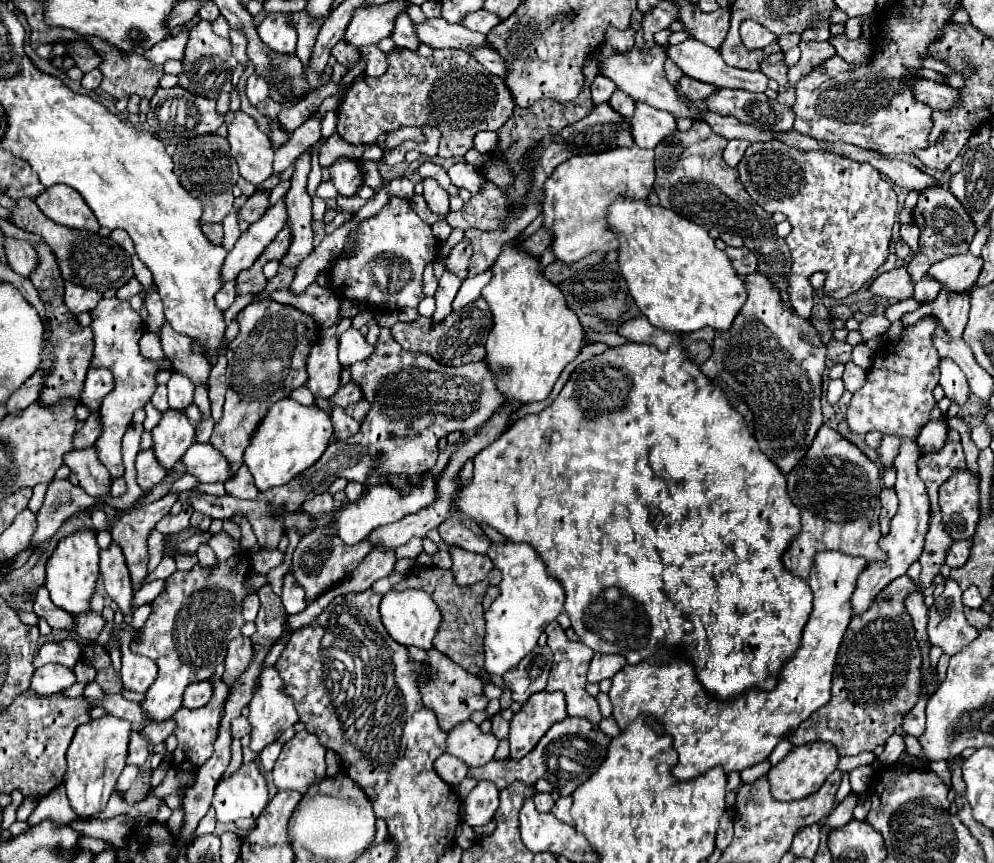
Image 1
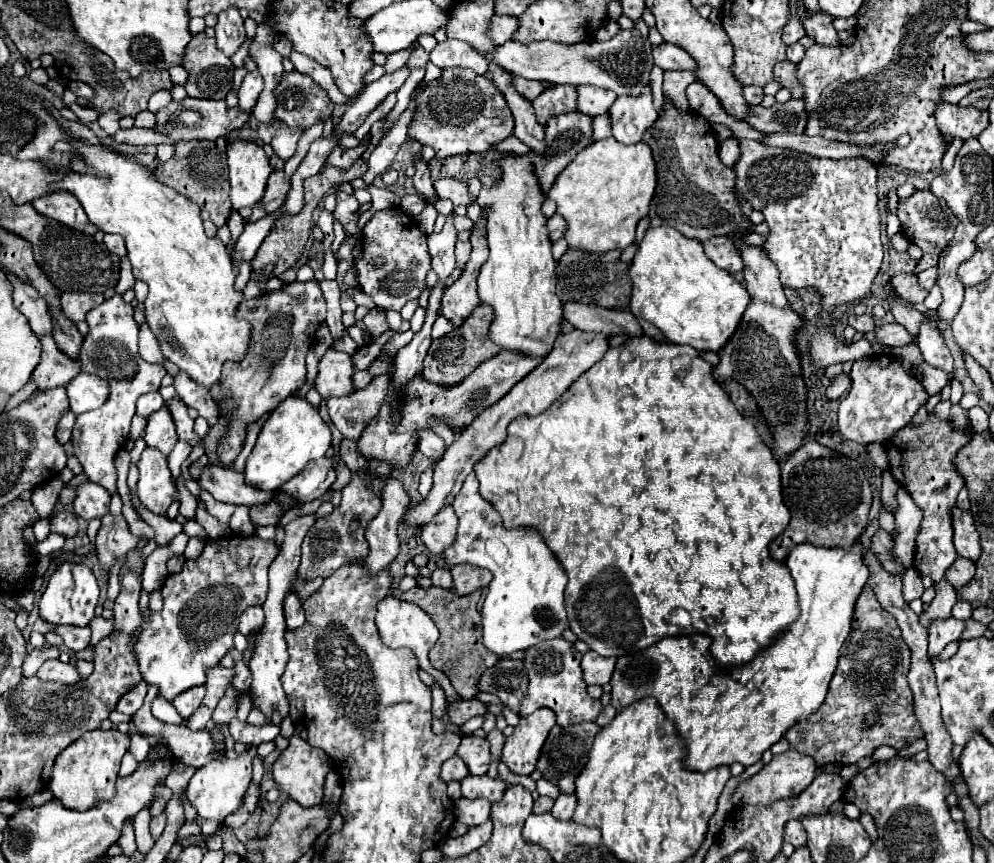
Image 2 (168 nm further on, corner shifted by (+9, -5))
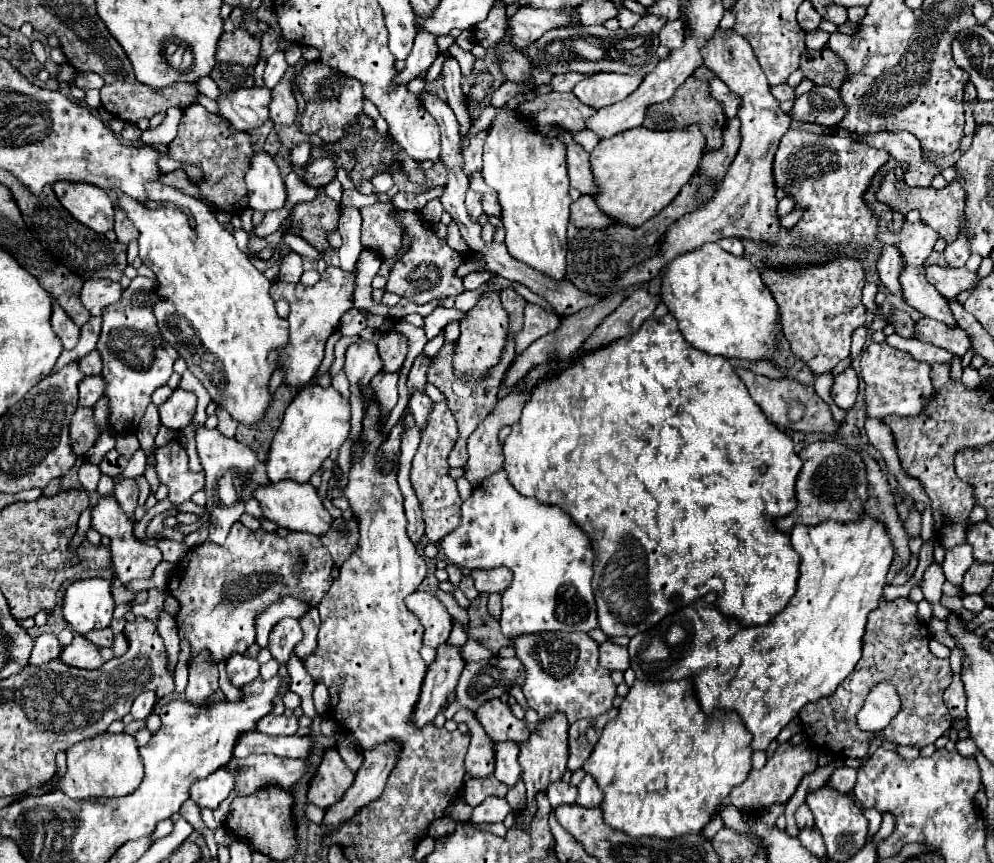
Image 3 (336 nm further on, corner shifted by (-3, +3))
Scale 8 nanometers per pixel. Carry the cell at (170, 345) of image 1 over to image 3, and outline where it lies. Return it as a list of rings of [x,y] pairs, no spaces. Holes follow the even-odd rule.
[[[218,406],[216,408],[216,416],[218,416],[218,430],[224,434],[224,436],[228,436],[228,438],[232,438],[234,436],[234,432],[236,432],[236,426],[238,426],[238,422],[234,422],[232,420],[232,416],[226,412],[226,408],[222,408],[222,406]]]

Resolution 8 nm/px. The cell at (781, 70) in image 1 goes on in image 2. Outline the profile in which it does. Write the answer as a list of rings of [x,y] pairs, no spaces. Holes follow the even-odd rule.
[[[788,60],[776,64],[774,66],[774,80],[780,82],[784,88],[788,88],[794,98],[802,98],[802,86],[798,84],[798,80],[794,76],[794,68],[796,68],[796,64],[792,64]]]

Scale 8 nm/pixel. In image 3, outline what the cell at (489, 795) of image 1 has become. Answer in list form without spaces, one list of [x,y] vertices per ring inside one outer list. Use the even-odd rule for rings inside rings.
[[[490,796],[472,812],[472,822],[502,822],[504,816],[510,812],[510,804],[504,798]]]

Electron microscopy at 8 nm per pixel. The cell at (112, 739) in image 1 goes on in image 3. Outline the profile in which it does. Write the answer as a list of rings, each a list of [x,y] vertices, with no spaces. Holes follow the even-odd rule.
[[[110,734],[94,736],[90,740],[82,740],[66,750],[68,754],[68,772],[58,782],[58,790],[68,794],[74,800],[84,798],[116,798],[134,792],[144,776],[142,760],[138,754],[136,738],[130,734]]]

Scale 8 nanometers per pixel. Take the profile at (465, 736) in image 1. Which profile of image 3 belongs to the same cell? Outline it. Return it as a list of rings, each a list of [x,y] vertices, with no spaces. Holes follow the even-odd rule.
[[[494,742],[494,776],[512,786],[518,782],[522,770],[518,764],[518,744],[516,742]]]

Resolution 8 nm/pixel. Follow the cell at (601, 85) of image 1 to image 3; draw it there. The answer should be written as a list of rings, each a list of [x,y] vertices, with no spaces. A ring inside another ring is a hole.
[[[594,74],[590,78],[580,80],[574,86],[574,94],[578,100],[592,108],[612,106],[626,96],[630,96],[638,84],[642,82],[640,76],[626,76],[626,74]]]

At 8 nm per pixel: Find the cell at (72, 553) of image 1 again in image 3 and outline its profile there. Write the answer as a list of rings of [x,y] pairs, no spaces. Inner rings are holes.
[[[74,580],[64,592],[62,616],[82,636],[94,628],[106,628],[112,620],[112,610],[114,600],[110,594],[110,580]]]

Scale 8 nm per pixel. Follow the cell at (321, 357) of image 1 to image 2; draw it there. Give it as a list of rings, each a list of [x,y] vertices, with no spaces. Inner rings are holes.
[[[330,348],[320,360],[318,376],[316,376],[316,390],[320,392],[322,398],[346,396],[354,392],[352,376],[354,376],[352,356]]]

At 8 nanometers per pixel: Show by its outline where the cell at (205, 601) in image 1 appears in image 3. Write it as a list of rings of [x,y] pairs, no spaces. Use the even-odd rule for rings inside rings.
[[[242,522],[232,524],[232,530],[222,546],[204,542],[190,548],[176,564],[168,582],[168,594],[180,602],[176,626],[180,640],[190,644],[188,664],[202,650],[210,652],[210,660],[214,664],[228,660],[236,652],[244,654],[256,640],[254,616],[262,612],[266,604],[272,604],[286,594],[318,606],[332,584],[332,568],[334,562],[318,536],[308,532],[278,536],[276,532],[266,532],[262,528],[248,530]],[[296,554],[306,558],[302,576],[292,570]]]

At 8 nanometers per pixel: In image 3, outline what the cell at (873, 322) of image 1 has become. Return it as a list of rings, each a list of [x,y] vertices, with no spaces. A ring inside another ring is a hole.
[[[920,318],[914,324],[914,336],[920,342],[930,342],[934,346],[946,348],[948,352],[956,354],[956,356],[964,356],[966,350],[970,348],[970,338],[966,336],[966,332],[962,332],[962,328],[948,328],[942,322],[934,322],[930,318]]]

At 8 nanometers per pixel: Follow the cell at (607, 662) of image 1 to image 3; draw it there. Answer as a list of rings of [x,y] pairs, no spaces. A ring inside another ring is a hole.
[[[610,642],[600,644],[600,666],[606,668],[606,670],[610,670],[610,672],[612,670],[622,670],[624,672],[630,666],[626,648],[610,644]]]

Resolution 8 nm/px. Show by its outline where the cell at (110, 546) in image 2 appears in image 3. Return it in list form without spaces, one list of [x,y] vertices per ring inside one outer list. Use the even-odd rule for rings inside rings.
[[[122,480],[120,484],[116,484],[114,494],[116,494],[116,500],[120,502],[122,510],[126,512],[126,516],[132,520],[132,524],[138,524],[134,520],[134,510],[138,506],[138,486],[136,486],[136,482],[134,480]]]

